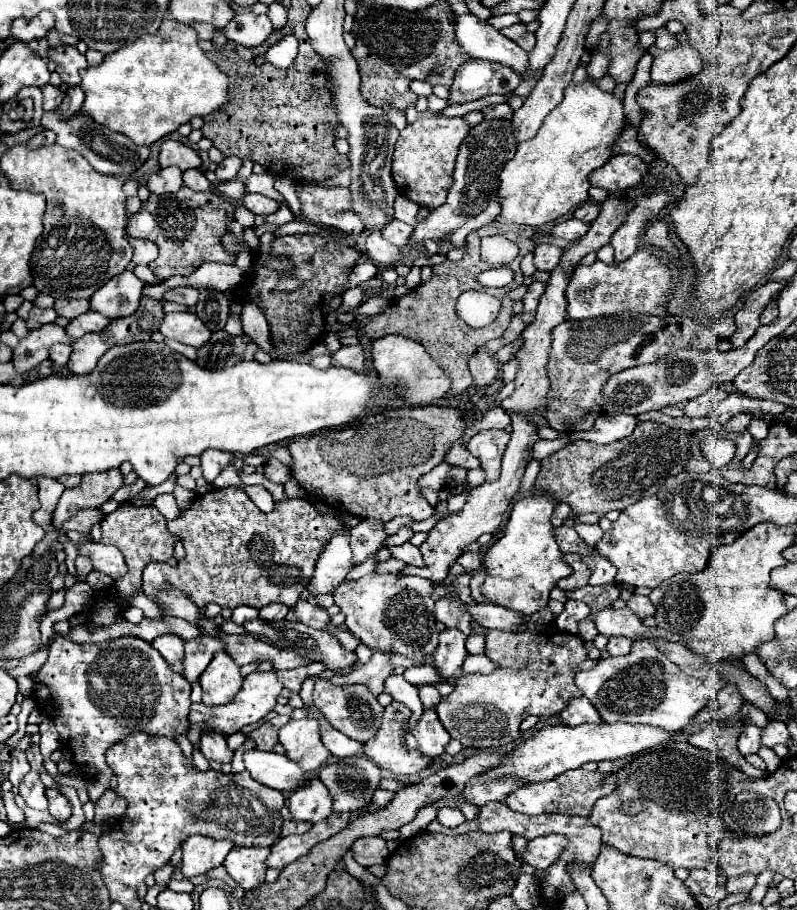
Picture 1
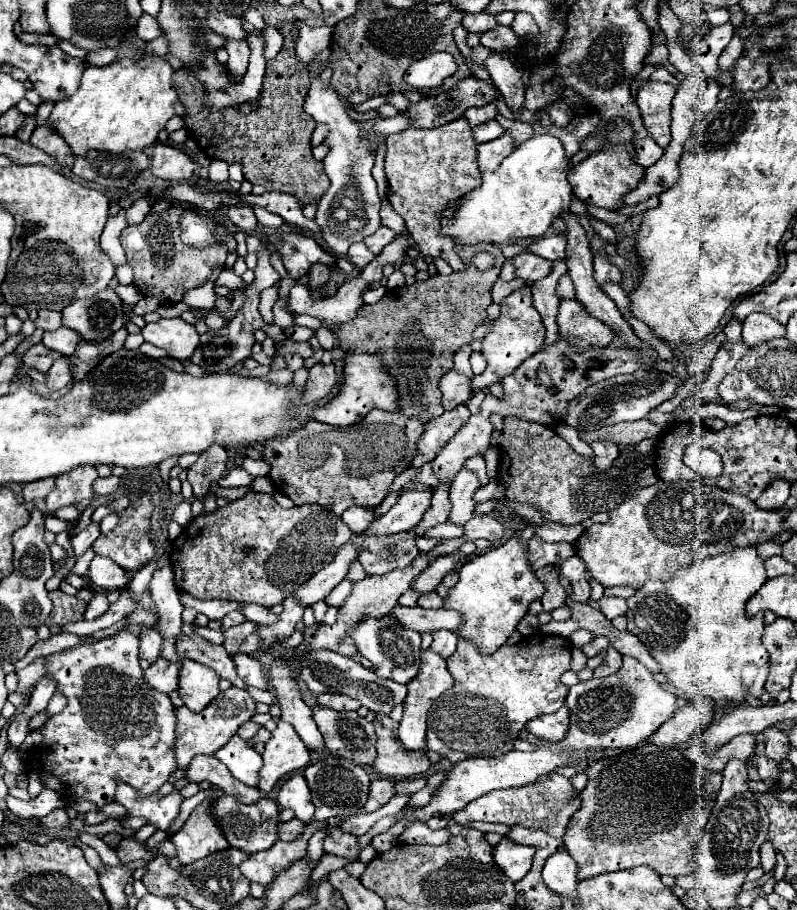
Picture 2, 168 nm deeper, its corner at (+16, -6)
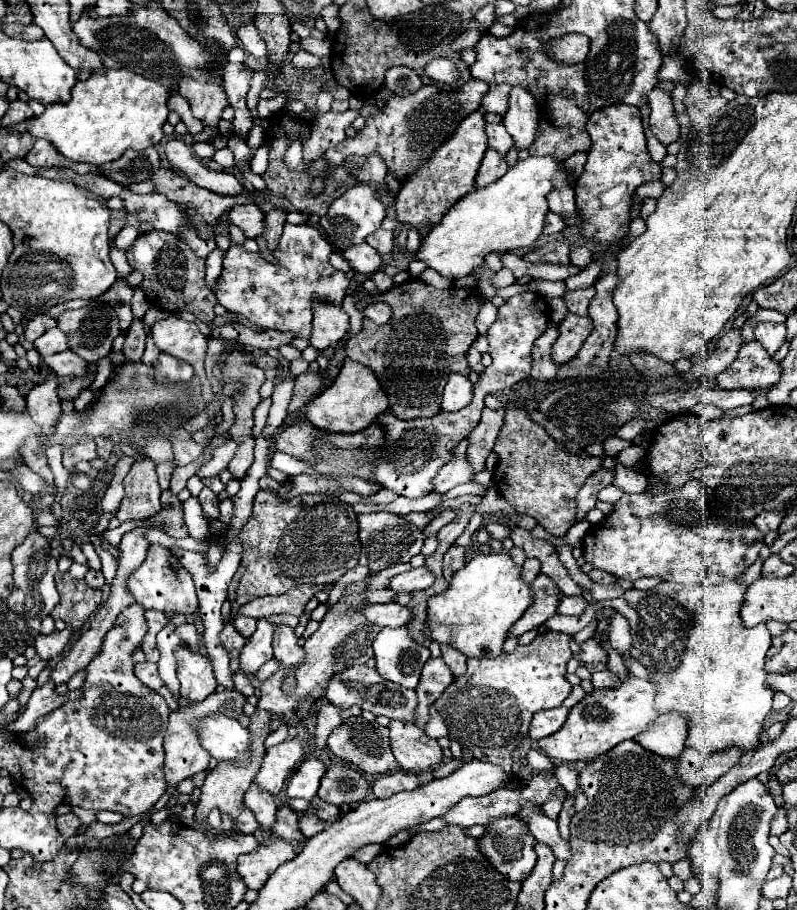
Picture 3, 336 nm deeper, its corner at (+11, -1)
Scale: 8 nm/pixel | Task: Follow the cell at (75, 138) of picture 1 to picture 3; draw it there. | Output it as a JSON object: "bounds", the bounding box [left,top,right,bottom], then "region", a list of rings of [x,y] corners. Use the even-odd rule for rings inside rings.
{"bounds":[101,148,159,186],"region":[[[145,148],[141,152],[127,150],[121,158],[101,166],[103,174],[123,186],[133,182],[149,180],[159,170],[159,152],[157,148]]]}

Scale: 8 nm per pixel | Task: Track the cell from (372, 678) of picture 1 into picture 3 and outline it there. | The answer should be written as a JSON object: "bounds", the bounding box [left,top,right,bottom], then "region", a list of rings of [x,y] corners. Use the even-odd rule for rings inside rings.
{"bounds":[315,700,361,750],"region":[[[327,700],[321,704],[321,710],[317,714],[317,728],[315,728],[315,744],[325,750],[327,748],[327,738],[331,734],[333,728],[341,726],[341,722],[345,722],[347,718],[351,716],[359,716],[361,714],[361,708],[359,706],[353,706],[349,710],[341,710],[341,708],[335,708],[333,704],[329,704]]]}

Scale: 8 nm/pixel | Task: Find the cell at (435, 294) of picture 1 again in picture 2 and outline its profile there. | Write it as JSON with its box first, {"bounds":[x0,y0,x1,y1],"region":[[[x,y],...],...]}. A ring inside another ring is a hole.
{"bounds":[336,243,506,423],"region":[[[496,243],[456,245],[456,251],[460,259],[466,263],[464,271],[454,271],[450,275],[436,273],[426,281],[416,281],[412,285],[392,289],[382,297],[382,301],[374,305],[362,305],[356,319],[336,327],[338,343],[344,351],[382,351],[384,365],[398,383],[400,413],[416,417],[424,423],[444,413],[438,383],[444,377],[444,373],[454,367],[456,349],[472,343],[474,329],[482,321],[486,321],[486,307],[492,303],[492,285],[500,275],[502,263],[506,261],[502,247]],[[472,249],[488,249],[490,253],[494,253],[494,267],[488,271],[478,271],[476,267],[472,267]],[[456,307],[466,311],[462,319],[452,319]]]}

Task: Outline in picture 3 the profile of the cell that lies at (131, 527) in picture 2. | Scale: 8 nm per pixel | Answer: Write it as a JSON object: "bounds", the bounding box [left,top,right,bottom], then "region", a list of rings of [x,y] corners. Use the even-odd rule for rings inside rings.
{"bounds":[117,458,161,520],"region":[[[141,458],[133,464],[131,472],[125,476],[125,498],[119,506],[117,518],[125,520],[141,520],[151,518],[161,510],[161,490],[157,484],[155,462],[151,458]]]}

